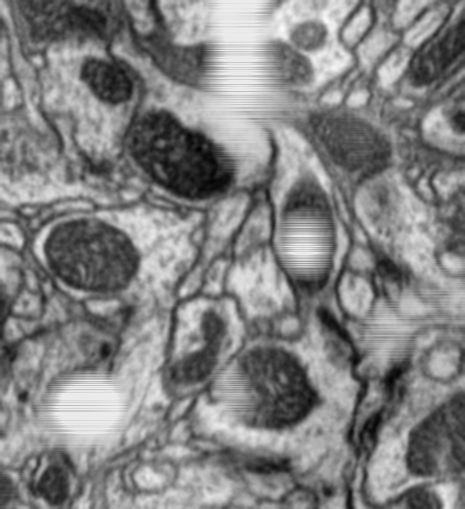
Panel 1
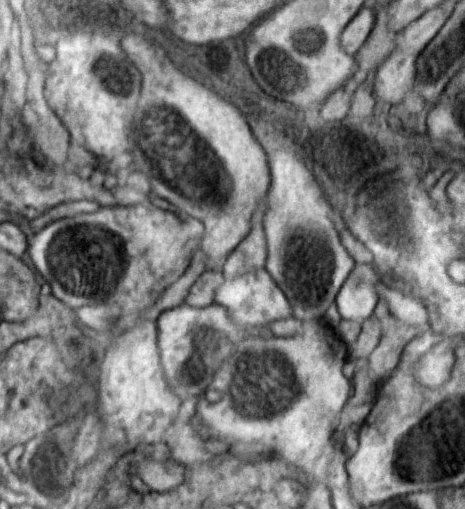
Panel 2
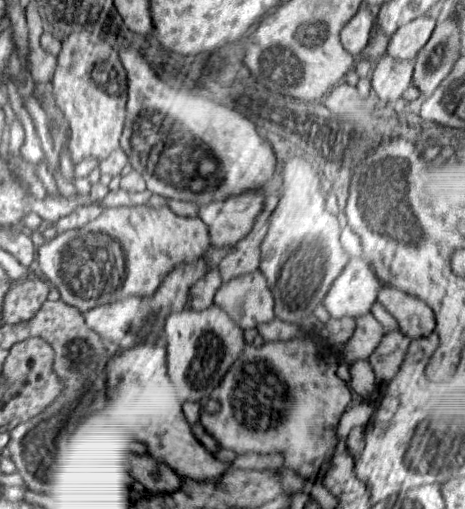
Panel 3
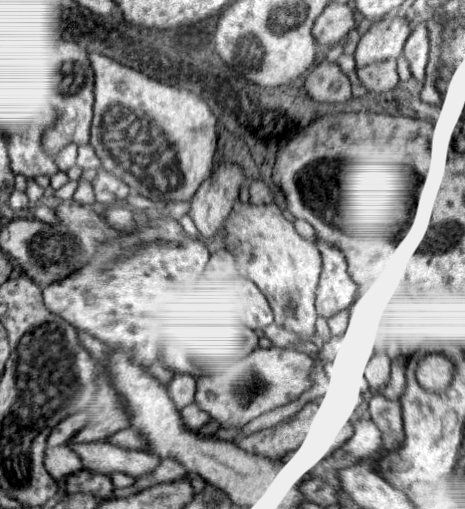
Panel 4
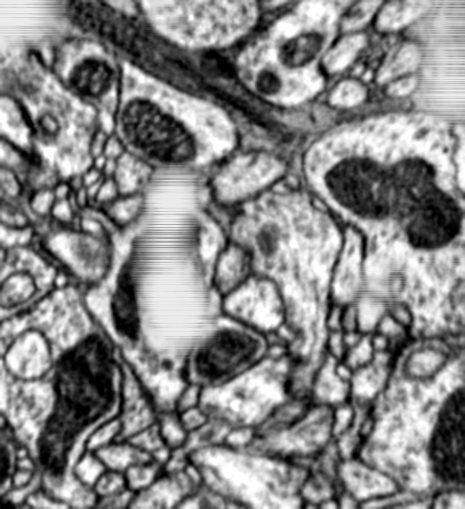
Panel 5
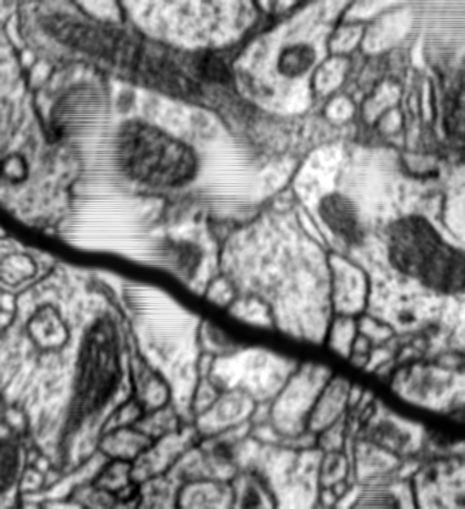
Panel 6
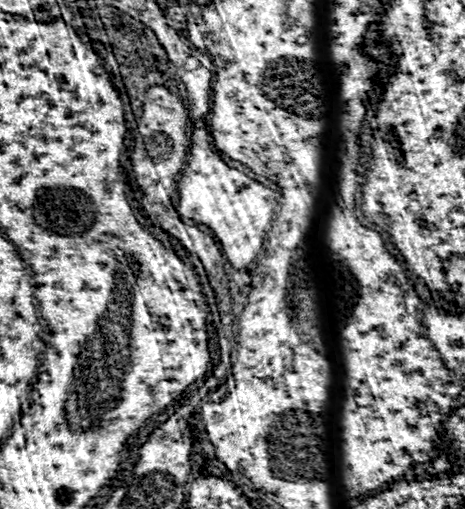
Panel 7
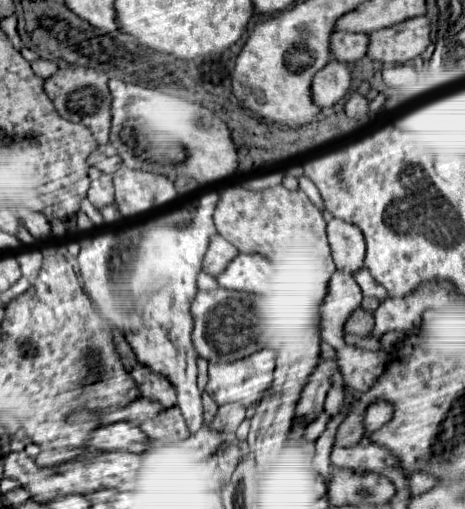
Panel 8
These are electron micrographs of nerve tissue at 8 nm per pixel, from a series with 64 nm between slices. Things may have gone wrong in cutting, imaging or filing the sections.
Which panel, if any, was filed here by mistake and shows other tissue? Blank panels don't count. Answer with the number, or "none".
7

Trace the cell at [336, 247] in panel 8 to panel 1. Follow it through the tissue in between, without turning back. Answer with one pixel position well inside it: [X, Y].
[355, 296]

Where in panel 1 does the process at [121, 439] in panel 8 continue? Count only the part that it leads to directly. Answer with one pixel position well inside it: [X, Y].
[157, 477]

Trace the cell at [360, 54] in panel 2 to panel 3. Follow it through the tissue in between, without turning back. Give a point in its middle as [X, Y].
[377, 46]

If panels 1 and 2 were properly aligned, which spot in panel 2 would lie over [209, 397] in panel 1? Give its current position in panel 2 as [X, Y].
[207, 401]

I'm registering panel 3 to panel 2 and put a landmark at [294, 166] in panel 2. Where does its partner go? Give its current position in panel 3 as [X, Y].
[306, 163]

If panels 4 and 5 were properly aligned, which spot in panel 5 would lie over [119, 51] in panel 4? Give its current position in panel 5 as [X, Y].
[151, 58]

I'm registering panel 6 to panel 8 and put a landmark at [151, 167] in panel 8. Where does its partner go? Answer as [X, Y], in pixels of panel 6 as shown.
[153, 183]

